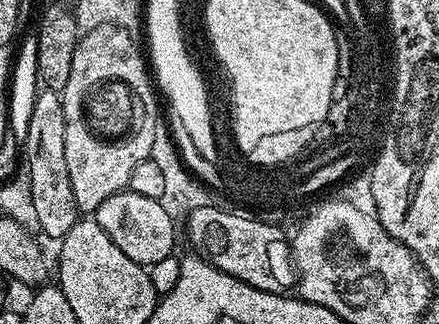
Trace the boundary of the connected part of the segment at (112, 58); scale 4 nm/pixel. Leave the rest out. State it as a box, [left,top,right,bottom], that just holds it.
[61,24,161,214]

